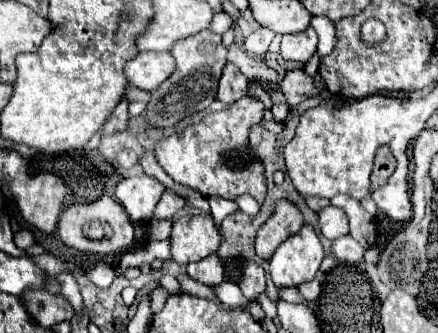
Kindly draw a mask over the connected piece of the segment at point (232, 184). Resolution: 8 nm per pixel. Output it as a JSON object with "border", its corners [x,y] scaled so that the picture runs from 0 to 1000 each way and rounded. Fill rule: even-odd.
{"border":[[[559,291],[523,315],[518,327],[486,333],[468,345],[459,369],[427,381],[418,399],[404,399],[363,423],[354,435],[354,471],[395,544],[454,574],[463,592],[537,598],[550,586],[568,586],[596,610],[610,580],[605,508],[587,471],[573,471],[564,405],[573,375],[600,357],[600,327],[605,315],[596,303]],[[532,453],[550,453],[564,465],[564,489],[555,502],[523,495],[518,471]]]}

